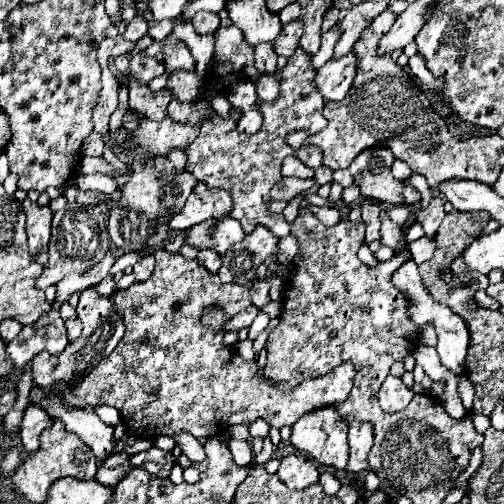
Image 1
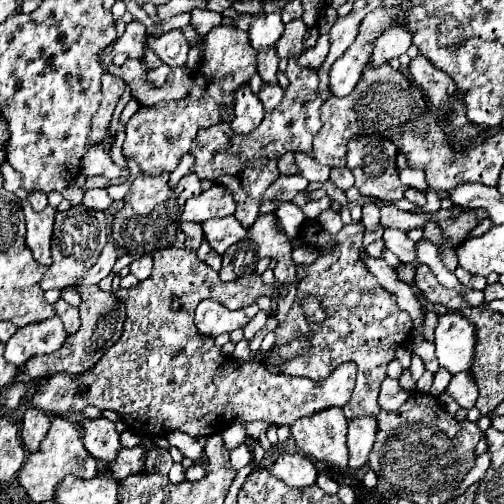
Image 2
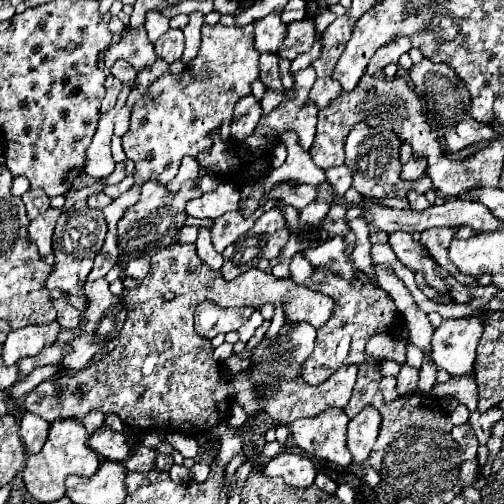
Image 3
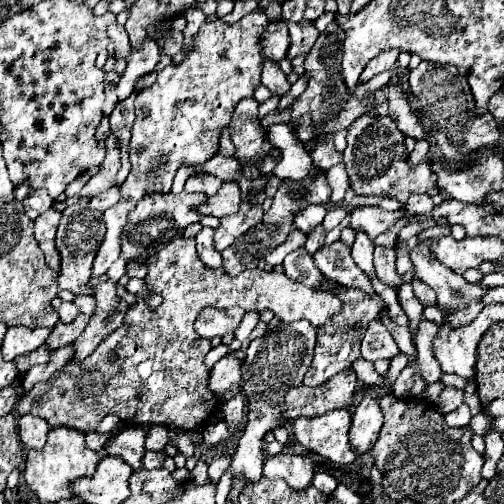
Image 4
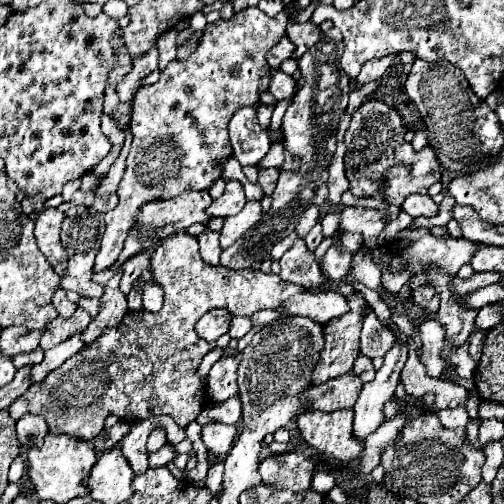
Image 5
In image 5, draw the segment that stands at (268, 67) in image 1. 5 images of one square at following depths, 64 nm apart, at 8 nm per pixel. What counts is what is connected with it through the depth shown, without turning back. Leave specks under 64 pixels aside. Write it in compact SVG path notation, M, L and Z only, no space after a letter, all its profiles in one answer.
M270 70L270 92L276 100L292 100L294 96L294 80L282 70Z

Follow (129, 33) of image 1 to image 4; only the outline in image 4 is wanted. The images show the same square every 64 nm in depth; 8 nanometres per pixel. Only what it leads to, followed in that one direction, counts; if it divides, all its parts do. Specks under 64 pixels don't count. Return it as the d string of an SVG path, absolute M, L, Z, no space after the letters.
M150 38L144 40L140 48L130 50L130 54L128 54L126 59L126 72L120 78L120 82L118 82L119 101L123 101L130 96L136 78L142 76L142 74L146 74L146 72L152 72L154 66L158 64L158 60L160 60L158 44L154 40L150 40Z

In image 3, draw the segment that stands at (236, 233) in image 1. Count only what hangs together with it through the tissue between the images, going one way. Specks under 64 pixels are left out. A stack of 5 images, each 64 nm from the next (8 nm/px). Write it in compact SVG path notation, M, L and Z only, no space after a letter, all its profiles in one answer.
M258 208L252 218L244 218L240 210L228 212L228 214L220 216L220 218L216 218L214 224L210 226L212 244L214 244L216 252L224 252L226 246L230 246L240 236L244 236L252 228L252 224L256 222L256 218L260 218L260 216L262 216L262 208Z

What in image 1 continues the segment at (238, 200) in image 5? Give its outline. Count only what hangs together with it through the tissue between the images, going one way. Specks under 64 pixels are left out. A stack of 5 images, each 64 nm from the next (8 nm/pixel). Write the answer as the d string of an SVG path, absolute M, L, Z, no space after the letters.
M212 188L202 194L190 194L184 208L172 216L168 226L172 230L184 230L192 224L200 224L208 218L228 216L232 210L230 194L222 188Z

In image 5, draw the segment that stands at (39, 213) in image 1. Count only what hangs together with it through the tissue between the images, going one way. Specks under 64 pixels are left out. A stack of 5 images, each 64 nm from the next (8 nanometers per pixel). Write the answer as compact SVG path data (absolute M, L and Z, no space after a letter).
M48 208L38 216L36 228L34 228L38 248L44 252L48 264L52 266L52 270L58 276L62 276L68 268L68 258L66 258L66 252L60 244L62 220L64 220L64 212L60 212L58 208Z

